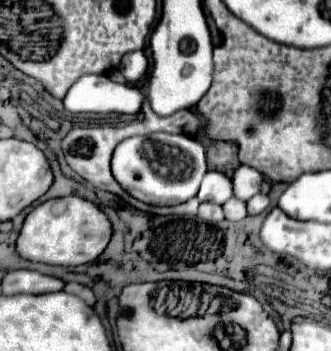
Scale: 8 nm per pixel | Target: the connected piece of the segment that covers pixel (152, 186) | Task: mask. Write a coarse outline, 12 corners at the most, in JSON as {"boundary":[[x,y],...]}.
{"boundary":[[187,135],[125,139],[113,177],[149,205],[197,195],[205,149]]}

